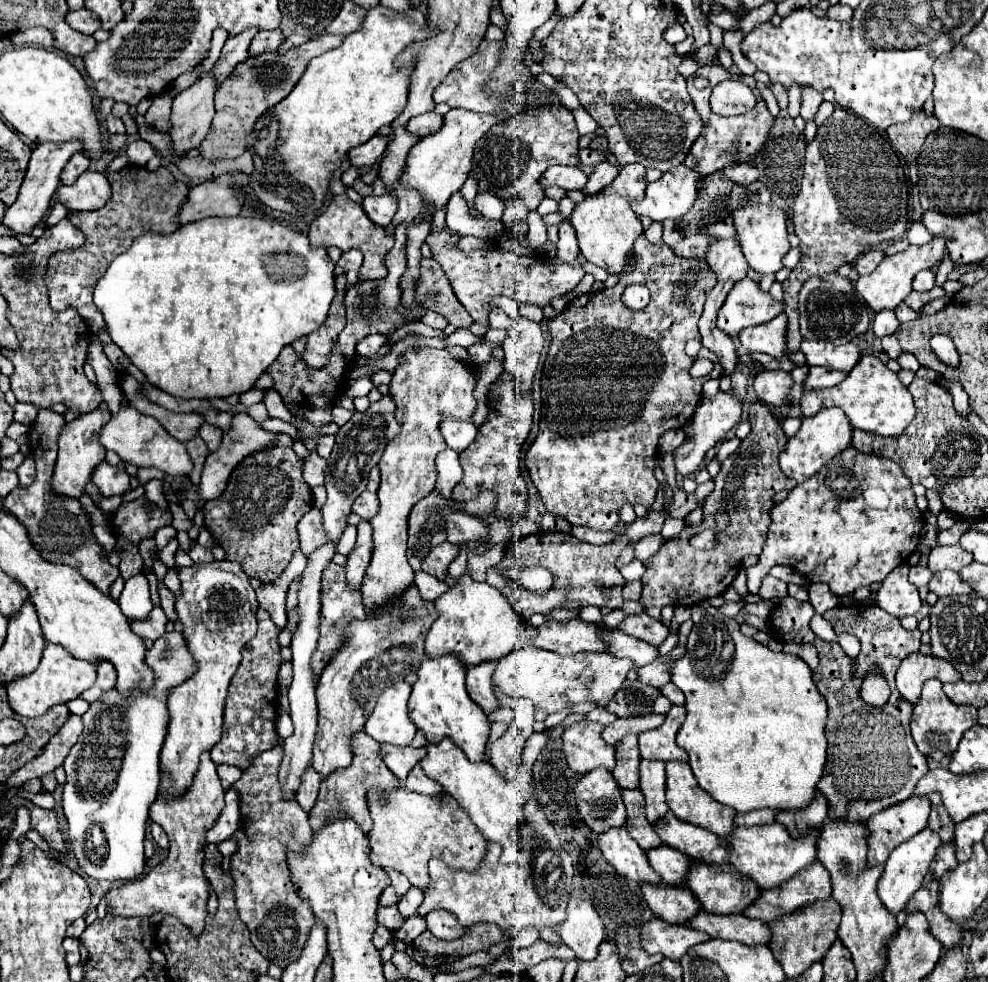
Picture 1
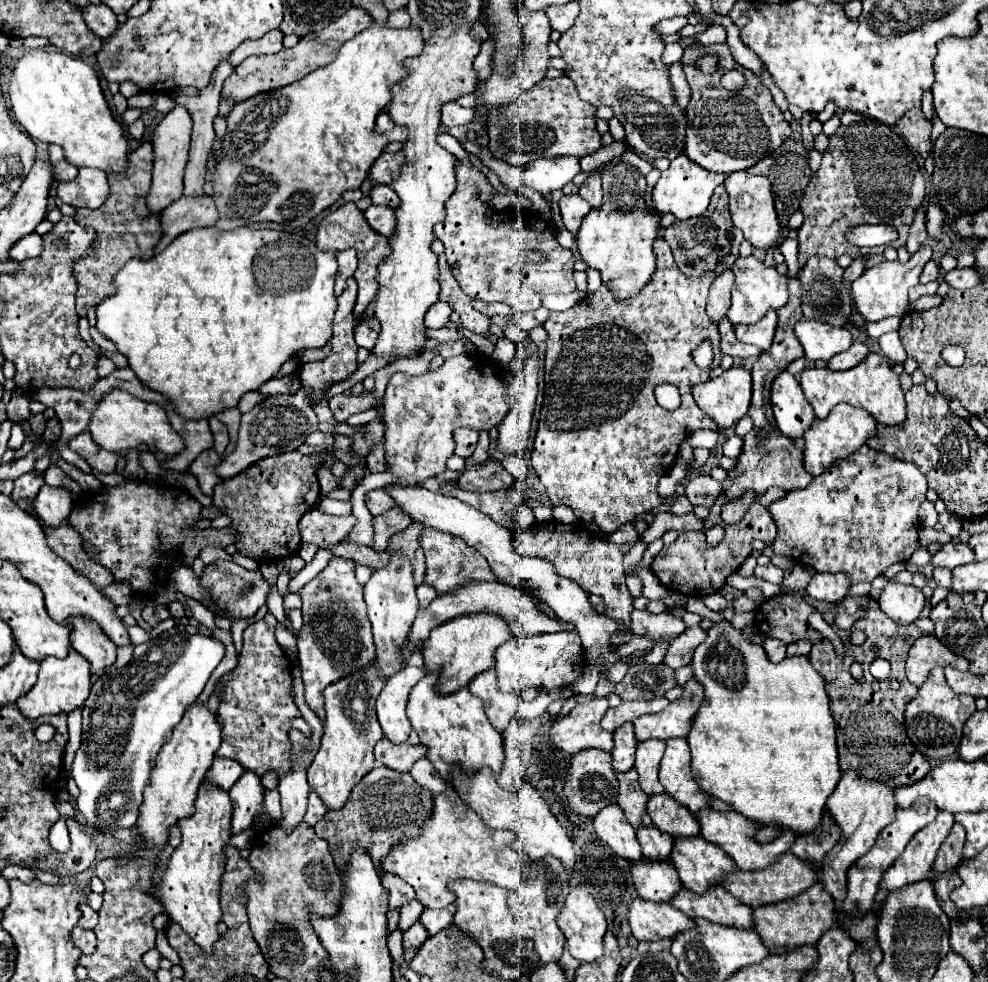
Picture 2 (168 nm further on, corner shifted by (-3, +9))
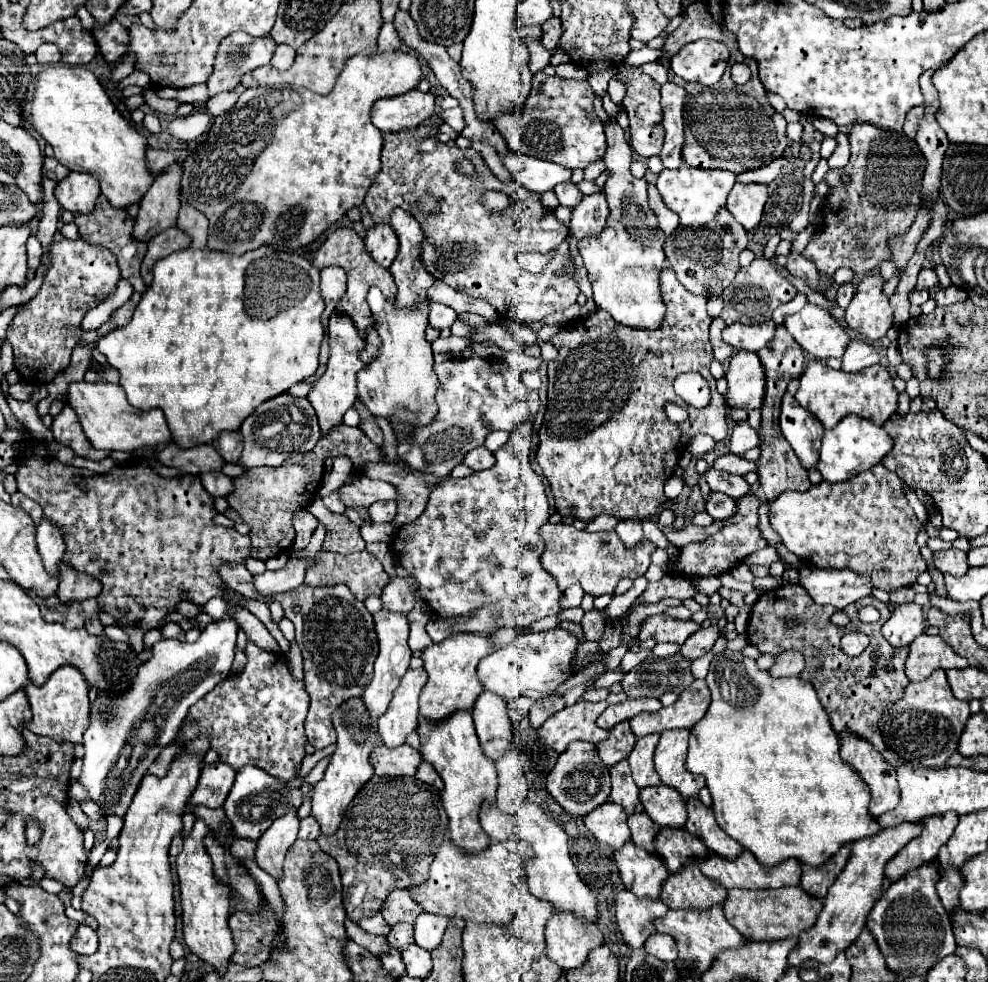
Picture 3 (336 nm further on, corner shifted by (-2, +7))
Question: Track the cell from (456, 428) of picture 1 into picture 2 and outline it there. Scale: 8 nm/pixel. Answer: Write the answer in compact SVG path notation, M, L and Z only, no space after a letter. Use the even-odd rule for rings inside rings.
M456 429L454 441L456 441L456 455L468 459L474 453L474 447L478 443L478 433L472 429Z

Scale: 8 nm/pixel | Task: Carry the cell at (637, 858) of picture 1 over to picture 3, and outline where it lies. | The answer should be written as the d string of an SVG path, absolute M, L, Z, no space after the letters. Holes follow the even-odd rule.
M607 801L593 809L593 813L583 817L585 827L601 841L613 849L621 849L627 841L631 841L631 833L627 827L627 815L621 805Z

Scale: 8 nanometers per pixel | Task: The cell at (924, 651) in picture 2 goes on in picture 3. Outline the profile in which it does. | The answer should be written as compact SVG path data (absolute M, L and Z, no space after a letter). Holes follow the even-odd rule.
M919 635L911 645L905 673L909 681L925 681L935 669L965 669L969 663L957 655L939 635Z

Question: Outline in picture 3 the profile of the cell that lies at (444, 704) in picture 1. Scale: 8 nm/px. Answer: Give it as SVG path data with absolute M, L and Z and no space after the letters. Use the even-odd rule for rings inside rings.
M455 711L453 715L441 721L427 721L425 717L421 717L417 725L417 733L421 737L421 749L419 749L421 757L435 767L435 771L445 783L441 801L449 817L451 839L455 839L455 843L467 851L485 849L489 845L489 837L483 833L479 825L479 811L483 801L487 803L495 801L497 771L495 771L495 761L491 761L483 753L483 747L475 733L471 713Z

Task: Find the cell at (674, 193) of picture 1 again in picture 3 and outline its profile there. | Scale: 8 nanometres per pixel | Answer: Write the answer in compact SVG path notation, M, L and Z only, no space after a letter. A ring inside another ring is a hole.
M683 165L679 169L663 169L657 177L657 191L663 197L663 203L675 211L683 225L707 223L715 217L715 213L725 205L725 197L735 183L735 173L727 171L705 171Z

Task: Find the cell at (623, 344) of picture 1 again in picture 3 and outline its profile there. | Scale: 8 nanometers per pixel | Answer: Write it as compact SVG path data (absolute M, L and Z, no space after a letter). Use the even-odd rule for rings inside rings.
M665 267L659 277L661 297L667 307L665 319L657 329L635 329L613 321L613 317L601 309L585 319L569 321L559 333L551 337L551 343L559 351L557 359L547 363L549 399L543 425L539 429L537 463L543 475L549 479L555 509L561 517L577 517L591 521L601 513L615 519L651 519L659 507L667 501L663 495L665 481L675 473L681 453L687 449L689 439L707 433L715 441L727 437L727 411L723 407L723 395L713 393L713 403L707 409L695 409L673 393L673 381L679 373L695 371L707 375L709 385L715 387L715 379L709 373L713 359L713 347L709 341L711 317L707 315L707 295L695 295L687 291L675 277L675 271ZM665 401L675 401L689 411L685 423L671 423L663 411Z

